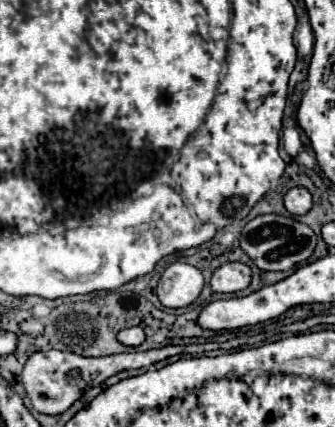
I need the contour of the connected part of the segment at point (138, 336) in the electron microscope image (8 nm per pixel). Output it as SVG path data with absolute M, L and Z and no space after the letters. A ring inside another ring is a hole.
M128 327L118 333L118 341L128 347L138 347L144 343L144 339L146 339L146 335L144 335L142 327Z

